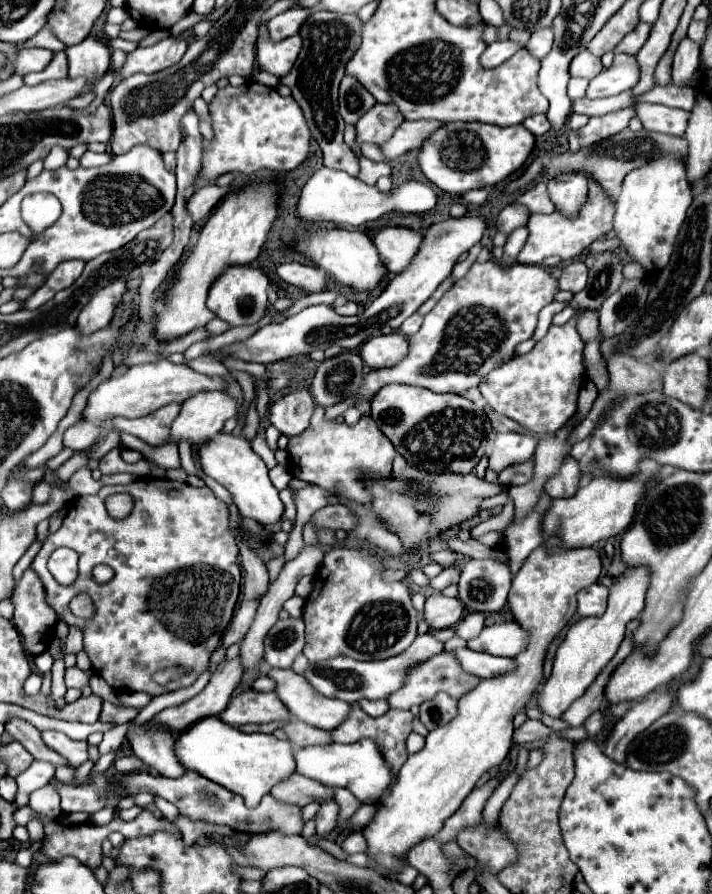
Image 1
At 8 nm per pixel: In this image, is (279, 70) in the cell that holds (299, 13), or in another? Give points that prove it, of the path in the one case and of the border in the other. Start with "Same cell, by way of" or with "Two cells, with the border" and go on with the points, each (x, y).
Two cells, with the border (264, 24), (267, 28), (267, 35), (275, 43), (298, 35)

